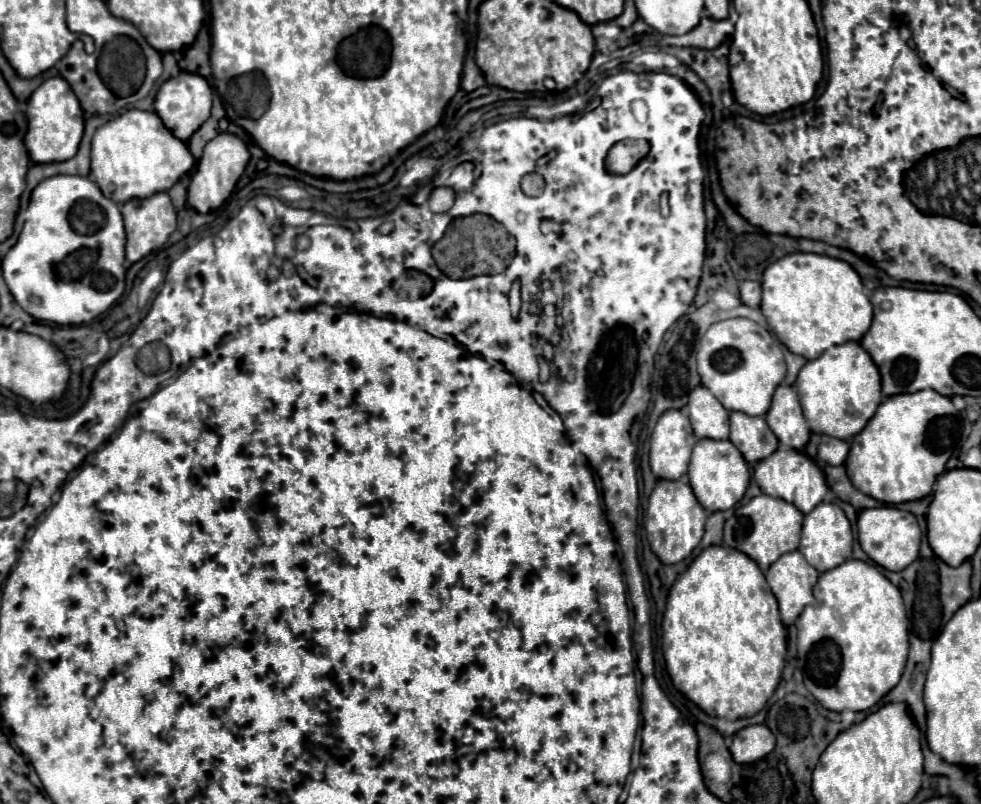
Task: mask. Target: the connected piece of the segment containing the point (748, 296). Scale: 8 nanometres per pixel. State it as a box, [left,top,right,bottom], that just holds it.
[739,280,761,308]

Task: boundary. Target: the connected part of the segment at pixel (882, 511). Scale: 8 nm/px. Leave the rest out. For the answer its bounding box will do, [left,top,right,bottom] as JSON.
[857,506,921,572]

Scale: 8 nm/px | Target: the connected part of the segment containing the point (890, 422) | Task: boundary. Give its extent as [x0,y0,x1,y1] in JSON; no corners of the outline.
[845,390,961,504]

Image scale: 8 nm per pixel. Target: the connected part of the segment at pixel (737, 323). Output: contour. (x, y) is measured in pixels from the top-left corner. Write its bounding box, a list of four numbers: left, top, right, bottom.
[697,318,785,416]

